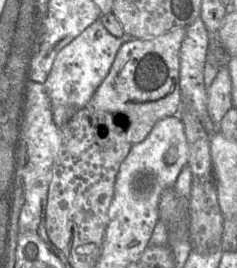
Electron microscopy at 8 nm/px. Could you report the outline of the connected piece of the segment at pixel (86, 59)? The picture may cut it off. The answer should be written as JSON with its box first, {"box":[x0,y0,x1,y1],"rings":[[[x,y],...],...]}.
{"box":[43,20,134,120],"rings":[[[99,20],[95,21],[93,24],[91,24],[88,28],[86,28],[79,36],[77,36],[75,39],[73,39],[69,44],[67,44],[56,56],[51,71],[48,75],[47,80],[45,81],[45,83],[43,84],[44,87],[46,88],[47,94],[50,97],[51,100],[51,112],[52,112],[52,120],[53,120],[53,111],[52,111],[52,103],[54,104],[62,104],[68,107],[72,107],[75,108],[77,110],[80,110],[82,108],[85,108],[87,106],[89,106],[89,103],[94,95],[94,93],[96,92],[96,90],[98,89],[98,87],[101,85],[101,83],[104,81],[104,79],[107,77],[112,64],[115,60],[115,57],[120,49],[120,47],[127,41],[134,39],[133,37],[131,37],[128,34],[124,34],[121,37],[116,37],[113,34],[109,33],[108,30],[105,28],[105,26],[102,24],[102,22]]]}

